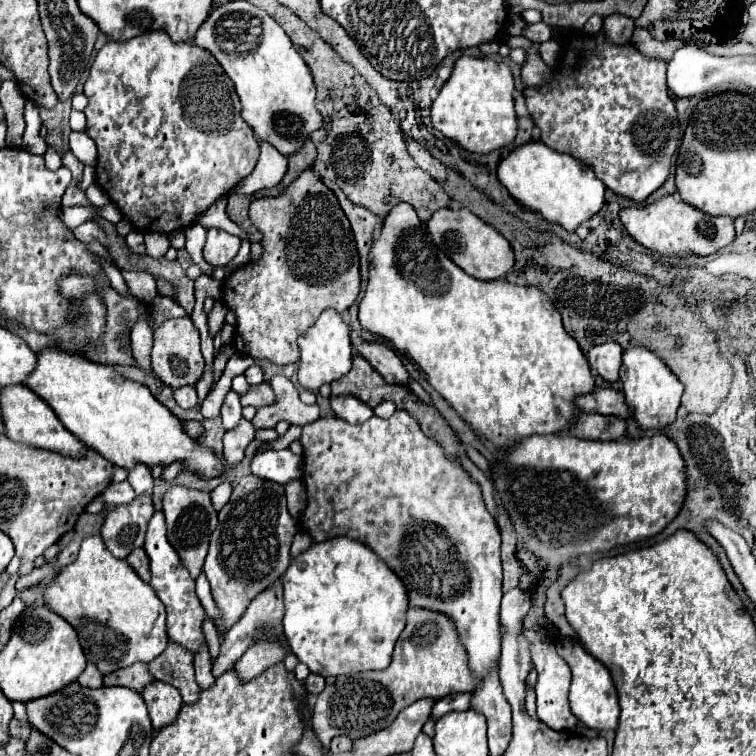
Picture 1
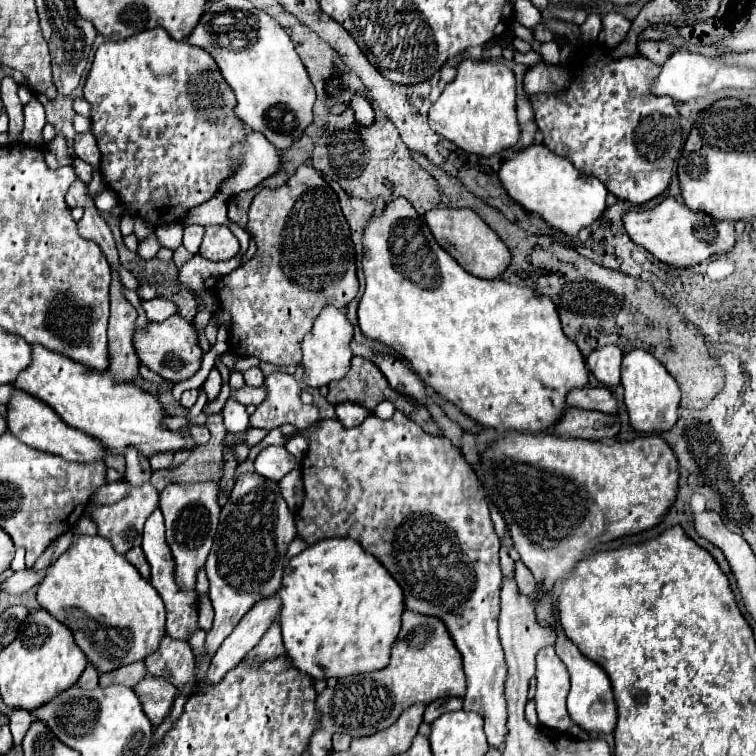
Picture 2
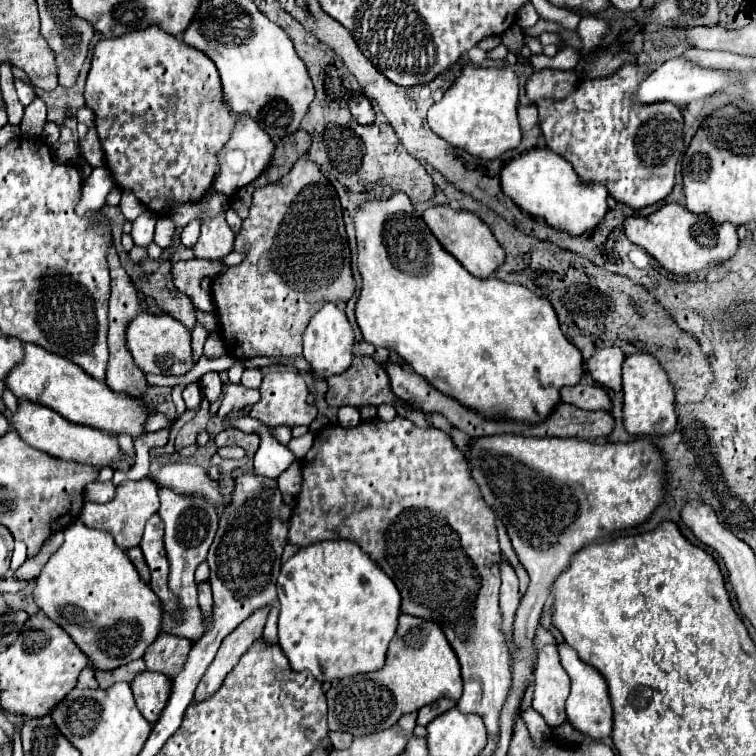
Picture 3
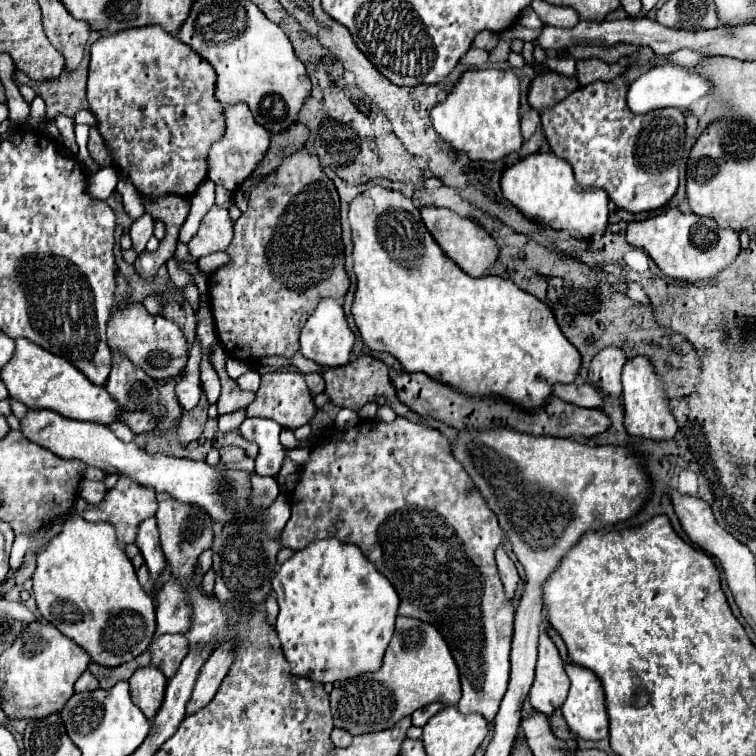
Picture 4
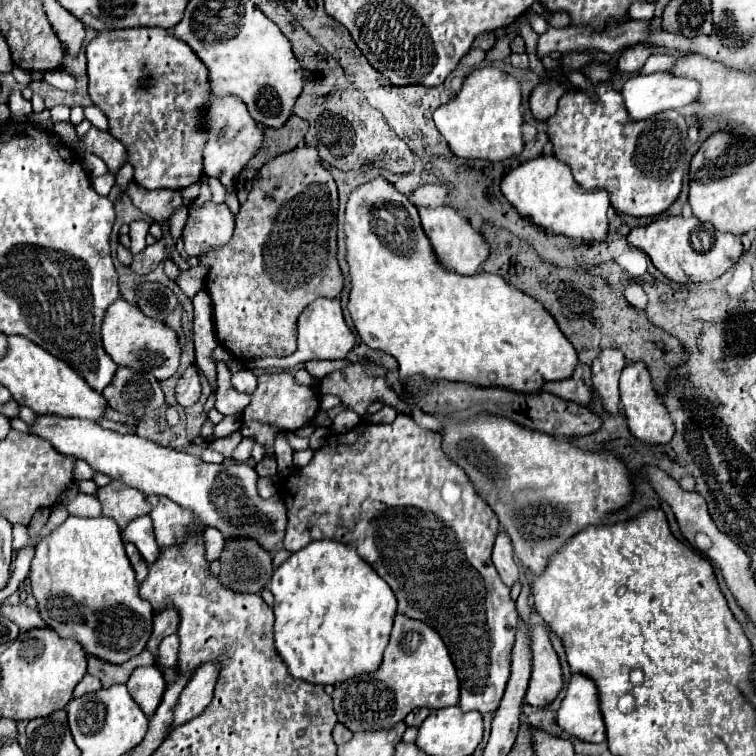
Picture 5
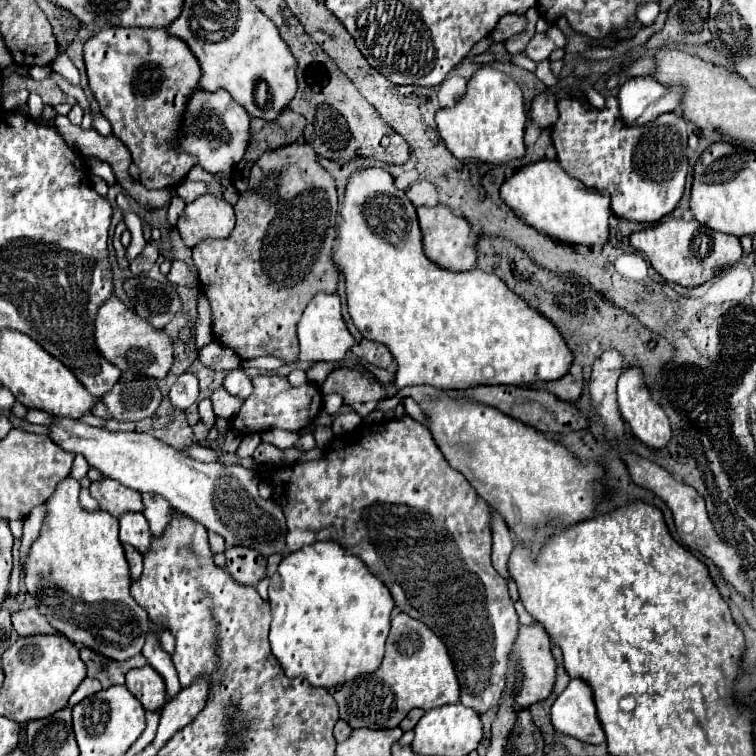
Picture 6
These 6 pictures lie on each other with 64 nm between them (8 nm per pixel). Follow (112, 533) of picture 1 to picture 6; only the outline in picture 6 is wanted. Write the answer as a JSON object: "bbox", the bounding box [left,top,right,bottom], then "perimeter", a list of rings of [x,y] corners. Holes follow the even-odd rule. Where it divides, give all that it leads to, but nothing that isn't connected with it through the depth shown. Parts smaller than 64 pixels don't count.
{"bbox":[90,478,142,518],"perimeter":[[[104,478],[100,482],[92,482],[90,486],[92,498],[100,502],[100,508],[104,512],[112,512],[112,516],[120,518],[124,512],[142,512],[142,496],[140,492],[126,488],[124,484]]]}

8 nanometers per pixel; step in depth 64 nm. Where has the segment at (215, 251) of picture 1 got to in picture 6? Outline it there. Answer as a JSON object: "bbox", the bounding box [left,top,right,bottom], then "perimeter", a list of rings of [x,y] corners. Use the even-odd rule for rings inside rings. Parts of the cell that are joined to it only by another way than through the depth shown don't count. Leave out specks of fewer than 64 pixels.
{"bbox":[178,194,234,248],"perimeter":[[[202,194],[190,202],[178,220],[178,232],[188,248],[206,238],[224,240],[234,228],[234,208],[212,194]]]}

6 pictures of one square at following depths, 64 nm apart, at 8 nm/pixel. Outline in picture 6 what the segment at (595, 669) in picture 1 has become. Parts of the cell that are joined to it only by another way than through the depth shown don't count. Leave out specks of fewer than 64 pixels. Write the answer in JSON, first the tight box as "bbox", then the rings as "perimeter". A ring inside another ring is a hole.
{"bbox":[552,680,604,742],"perimeter":[[[570,680],[568,688],[556,698],[552,706],[552,724],[556,732],[574,736],[580,742],[604,742],[604,730],[596,714],[592,688],[580,680]]]}

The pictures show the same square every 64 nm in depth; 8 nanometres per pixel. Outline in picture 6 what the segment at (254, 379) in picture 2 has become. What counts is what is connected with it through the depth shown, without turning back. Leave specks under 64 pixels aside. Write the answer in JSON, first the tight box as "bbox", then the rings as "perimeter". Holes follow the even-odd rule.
{"bbox":[224,370,252,398],"perimeter":[[[244,370],[228,372],[224,378],[224,386],[228,392],[232,392],[234,396],[240,396],[240,398],[248,398],[252,394],[252,380],[248,378],[248,374]]]}

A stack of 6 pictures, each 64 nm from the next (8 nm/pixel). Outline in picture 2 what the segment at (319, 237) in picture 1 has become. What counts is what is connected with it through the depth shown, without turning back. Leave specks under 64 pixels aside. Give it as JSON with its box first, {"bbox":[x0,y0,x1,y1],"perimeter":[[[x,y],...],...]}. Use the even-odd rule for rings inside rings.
{"bbox":[218,164,358,364],"perimeter":[[[302,164],[296,174],[278,190],[262,190],[254,196],[248,210],[248,228],[258,244],[256,256],[218,282],[218,298],[222,310],[232,316],[230,352],[238,358],[256,356],[270,364],[294,364],[302,360],[300,340],[312,328],[320,310],[328,304],[346,308],[358,294],[356,254],[350,238],[350,226],[340,210],[336,192],[310,166]]]}

